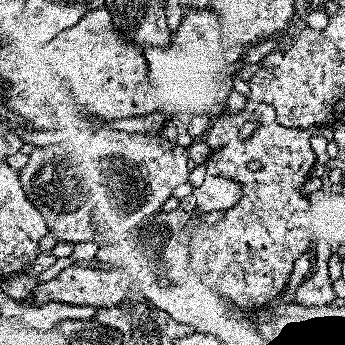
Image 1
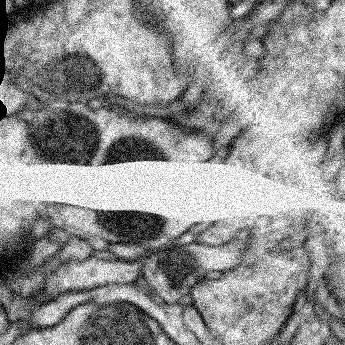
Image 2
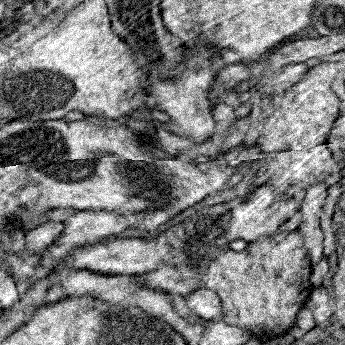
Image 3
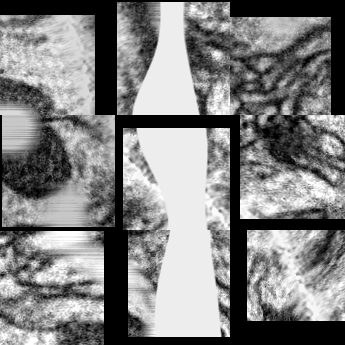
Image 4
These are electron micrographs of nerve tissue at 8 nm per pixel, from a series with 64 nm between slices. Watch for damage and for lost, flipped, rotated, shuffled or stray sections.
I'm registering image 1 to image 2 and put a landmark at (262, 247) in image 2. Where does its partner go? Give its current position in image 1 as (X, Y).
(268, 189)

